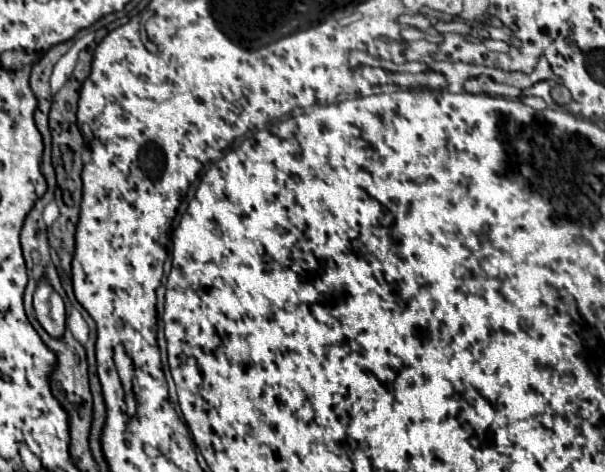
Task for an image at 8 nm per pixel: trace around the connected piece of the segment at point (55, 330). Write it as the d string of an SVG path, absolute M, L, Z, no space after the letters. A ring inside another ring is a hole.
M41 282L33 294L35 318L51 338L61 338L65 332L65 308L61 296L51 290L47 282Z

